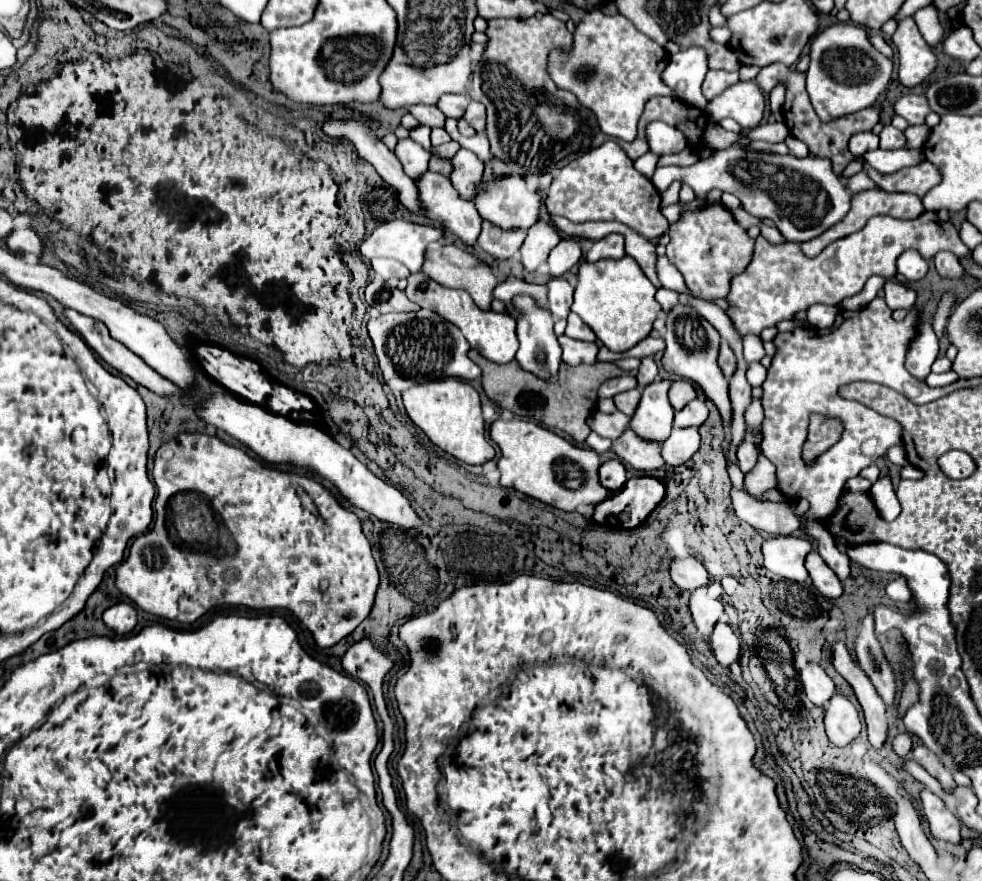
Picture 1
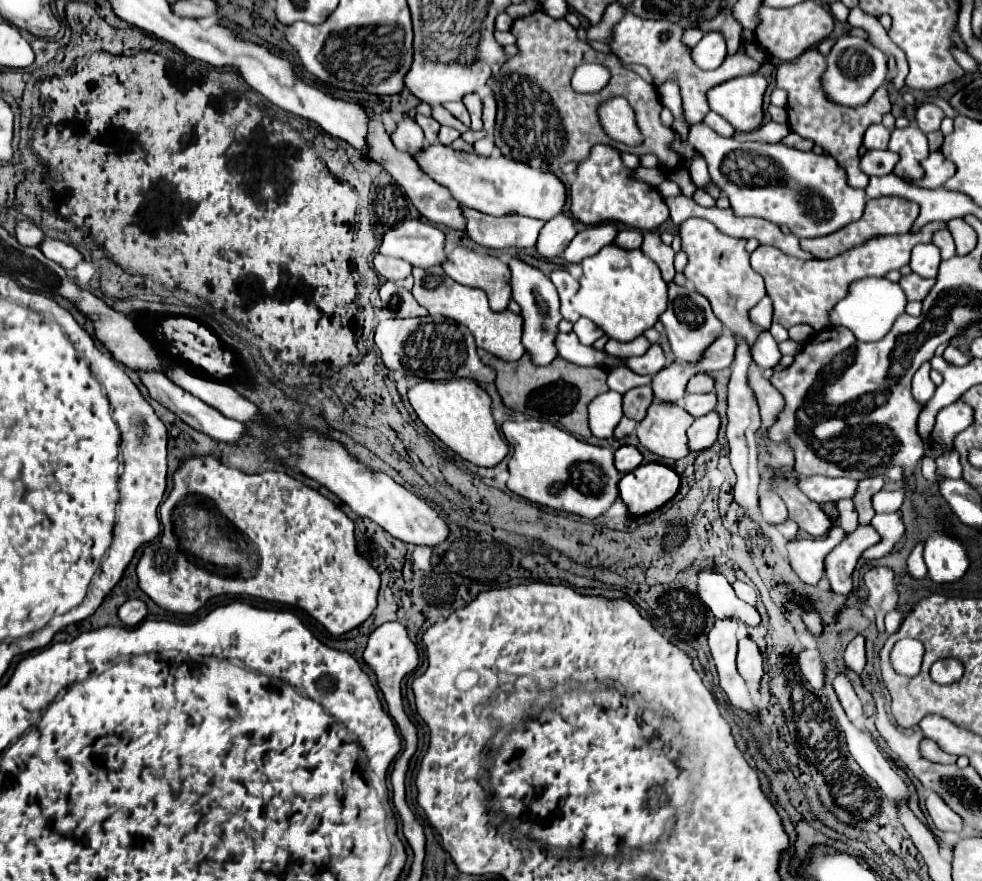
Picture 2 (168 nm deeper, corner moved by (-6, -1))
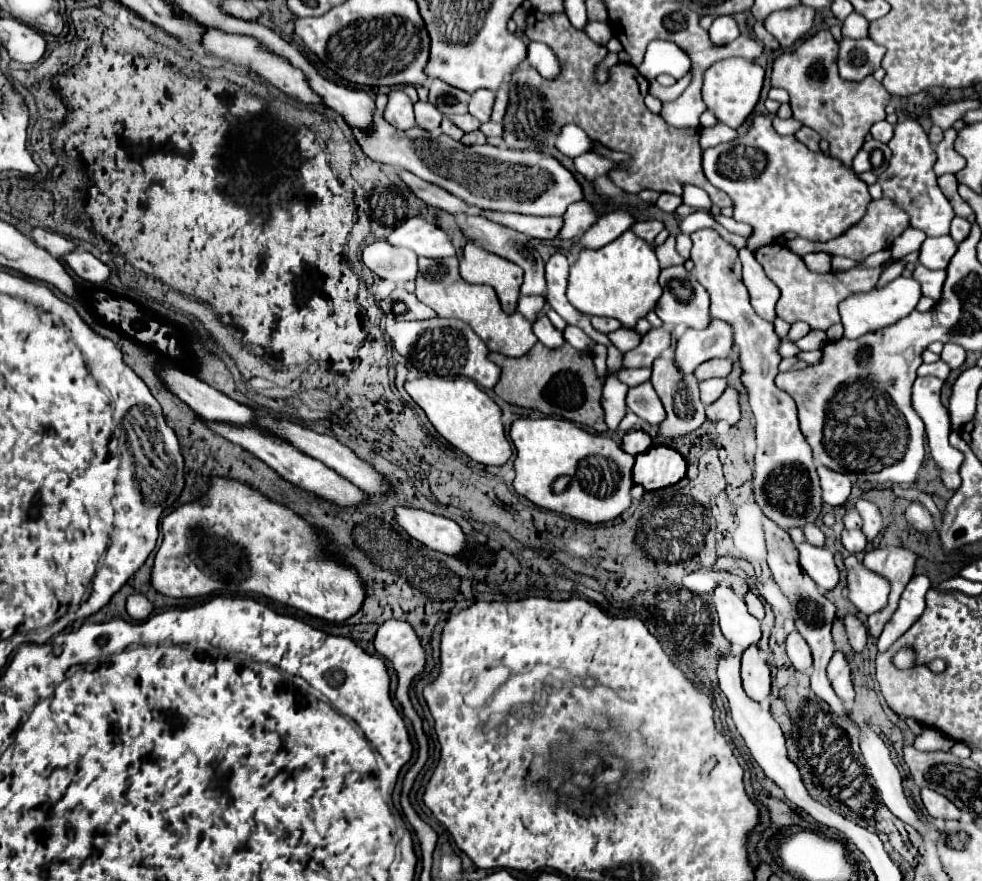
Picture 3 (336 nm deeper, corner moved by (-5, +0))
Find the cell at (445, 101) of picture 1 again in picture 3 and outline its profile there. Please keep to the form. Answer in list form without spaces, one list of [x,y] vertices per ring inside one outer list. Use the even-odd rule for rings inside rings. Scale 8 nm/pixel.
[[[477,90],[477,92],[471,94],[469,112],[471,112],[479,122],[487,122],[487,120],[491,118],[493,102],[495,102],[495,92],[493,92],[493,90]]]

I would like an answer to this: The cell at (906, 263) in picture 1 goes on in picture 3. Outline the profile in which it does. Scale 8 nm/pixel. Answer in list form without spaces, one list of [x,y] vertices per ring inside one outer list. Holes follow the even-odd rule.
[[[949,234],[939,238],[927,238],[919,250],[919,264],[931,270],[945,270],[955,252],[957,242]]]

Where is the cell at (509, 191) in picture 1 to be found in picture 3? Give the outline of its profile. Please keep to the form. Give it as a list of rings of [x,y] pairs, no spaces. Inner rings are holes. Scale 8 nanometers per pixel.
[[[381,114],[373,116],[371,130],[351,126],[351,132],[363,154],[373,162],[405,168],[415,176],[463,198],[469,206],[477,206],[479,210],[563,216],[569,204],[583,200],[583,188],[577,178],[549,152],[505,150],[491,144],[465,146],[447,134],[431,134],[419,126],[413,126],[411,130],[395,130]]]

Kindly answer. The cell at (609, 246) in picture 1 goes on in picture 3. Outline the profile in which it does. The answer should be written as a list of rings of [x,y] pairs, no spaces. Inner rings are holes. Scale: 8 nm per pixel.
[[[645,220],[645,222],[637,222],[633,228],[631,228],[635,234],[639,234],[639,238],[647,240],[649,244],[655,240],[655,236],[665,230],[665,224],[659,222],[659,220]]]

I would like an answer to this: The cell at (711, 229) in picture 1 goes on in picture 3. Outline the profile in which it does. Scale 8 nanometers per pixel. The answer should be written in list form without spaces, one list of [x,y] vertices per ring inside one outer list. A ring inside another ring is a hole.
[[[697,230],[691,234],[693,248],[691,248],[691,260],[695,262],[695,276],[699,284],[709,292],[711,296],[711,316],[725,320],[733,326],[733,340],[741,350],[741,366],[743,366],[743,384],[749,392],[749,404],[755,416],[755,430],[757,430],[757,452],[755,452],[755,502],[763,510],[763,514],[773,520],[779,528],[803,528],[807,524],[815,524],[815,520],[821,516],[823,510],[823,498],[821,498],[821,484],[819,474],[813,464],[811,446],[803,438],[797,422],[797,406],[795,400],[781,388],[775,386],[775,376],[779,374],[779,362],[783,360],[779,354],[781,338],[777,336],[773,322],[767,322],[755,314],[755,310],[749,304],[747,288],[741,280],[741,262],[737,248],[725,242],[715,230]]]

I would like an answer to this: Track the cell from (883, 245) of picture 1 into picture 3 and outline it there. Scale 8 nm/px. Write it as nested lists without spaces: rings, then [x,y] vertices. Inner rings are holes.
[[[763,246],[755,252],[757,262],[763,266],[765,274],[779,286],[781,290],[781,298],[777,302],[777,316],[783,318],[785,322],[793,324],[797,320],[807,322],[811,328],[817,330],[827,330],[833,324],[841,322],[839,318],[839,302],[843,302],[845,298],[859,294],[859,292],[869,292],[875,288],[879,276],[881,276],[881,268],[853,268],[847,272],[829,272],[829,274],[815,274],[811,272],[805,262],[801,260],[801,256],[793,254],[787,246]]]

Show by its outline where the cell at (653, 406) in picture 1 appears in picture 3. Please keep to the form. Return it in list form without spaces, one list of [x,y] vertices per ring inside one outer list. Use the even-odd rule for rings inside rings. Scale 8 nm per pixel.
[[[711,318],[709,326],[703,330],[687,328],[687,332],[677,340],[675,360],[683,374],[691,374],[699,364],[711,358],[727,358],[733,346],[733,330],[727,322]]]

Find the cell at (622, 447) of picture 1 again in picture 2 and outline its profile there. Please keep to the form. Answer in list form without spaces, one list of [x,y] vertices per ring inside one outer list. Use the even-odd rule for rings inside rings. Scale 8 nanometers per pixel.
[[[652,403],[646,417],[636,425],[636,435],[650,453],[666,461],[678,461],[688,455],[686,429],[692,421],[680,405]]]

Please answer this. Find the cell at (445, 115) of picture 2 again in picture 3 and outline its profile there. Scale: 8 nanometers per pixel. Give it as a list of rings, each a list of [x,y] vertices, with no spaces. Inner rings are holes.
[[[471,114],[455,116],[455,118],[451,118],[451,122],[455,122],[463,132],[473,132],[473,130],[479,130],[479,126],[481,126],[481,122],[477,118],[471,118]]]

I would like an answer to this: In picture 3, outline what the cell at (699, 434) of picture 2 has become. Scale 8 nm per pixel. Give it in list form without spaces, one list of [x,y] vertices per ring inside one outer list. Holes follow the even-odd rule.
[[[729,386],[723,396],[707,406],[707,418],[721,422],[727,420],[729,424],[737,424],[741,420],[741,404],[739,404],[739,392]]]

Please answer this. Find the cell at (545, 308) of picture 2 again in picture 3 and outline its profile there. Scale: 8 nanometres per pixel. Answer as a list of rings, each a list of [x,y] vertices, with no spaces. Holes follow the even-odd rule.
[[[465,216],[463,224],[461,224],[461,232],[467,240],[473,240],[477,242],[481,248],[489,250],[489,252],[495,252],[511,262],[515,262],[517,266],[521,266],[525,270],[525,282],[521,286],[521,294],[543,294],[547,292],[547,284],[545,284],[545,262],[541,260],[539,252],[535,250],[535,246],[531,244],[531,238],[513,230],[513,228],[507,228],[503,224],[497,224],[497,222],[491,222],[487,216]]]

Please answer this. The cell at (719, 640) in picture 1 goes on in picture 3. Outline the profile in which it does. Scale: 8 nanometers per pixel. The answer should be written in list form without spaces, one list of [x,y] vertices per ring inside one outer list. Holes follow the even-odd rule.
[[[749,646],[741,658],[743,688],[755,702],[765,702],[771,694],[771,670],[761,660],[757,646]]]

